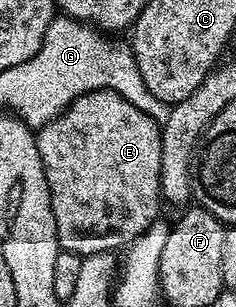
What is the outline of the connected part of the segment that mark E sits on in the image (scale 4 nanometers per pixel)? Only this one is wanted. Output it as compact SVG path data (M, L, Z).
M92 90L73 100L55 120L37 129L36 135L40 162L44 162L44 174L48 178L61 251L74 252L83 257L97 252L122 250L131 240L148 231L154 220L159 219L162 129L159 121L132 106L128 98L112 90Z

